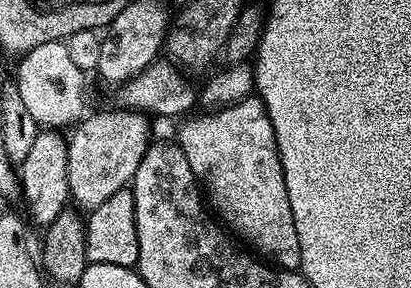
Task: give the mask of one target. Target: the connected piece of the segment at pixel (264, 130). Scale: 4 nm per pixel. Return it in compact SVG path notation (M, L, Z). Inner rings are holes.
M252 95L235 105L203 111L198 115L200 117L188 116L182 122L184 125L179 129L177 144L185 151L185 159L189 159L193 175L205 190L210 208L240 242L248 241L243 243L250 246L260 258L281 269L298 270L301 263L301 243L297 243L297 227L293 227L293 207L289 207L289 191L285 191L285 171L281 167L273 123L262 101L258 96Z

